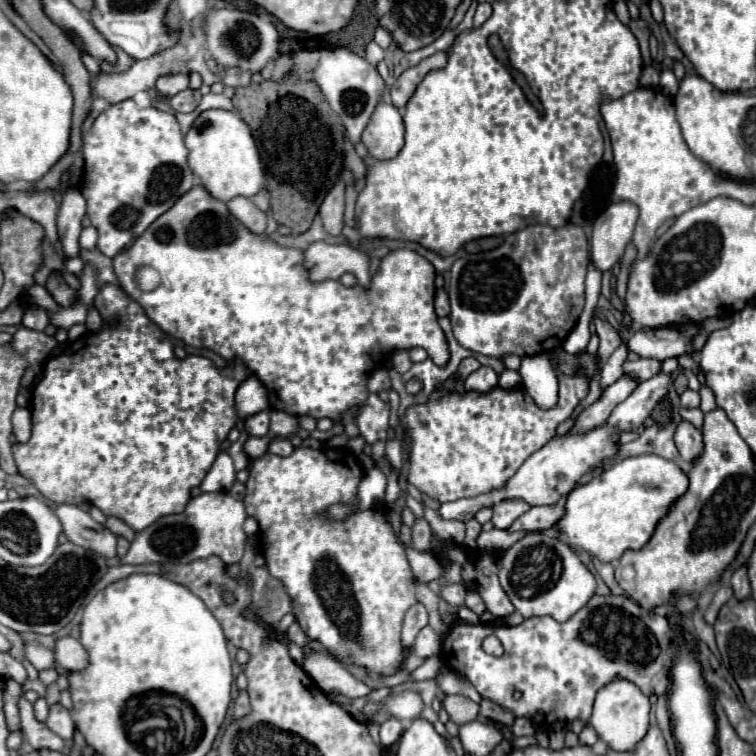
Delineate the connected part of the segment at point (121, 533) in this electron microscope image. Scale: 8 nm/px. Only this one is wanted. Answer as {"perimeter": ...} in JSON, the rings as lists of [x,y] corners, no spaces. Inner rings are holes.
{"perimeter":[[[108,517],[106,527],[108,527],[116,537],[124,537],[124,539],[128,539],[128,541],[132,541],[134,535],[136,535],[124,521],[120,521],[120,519],[116,519],[116,517]]]}

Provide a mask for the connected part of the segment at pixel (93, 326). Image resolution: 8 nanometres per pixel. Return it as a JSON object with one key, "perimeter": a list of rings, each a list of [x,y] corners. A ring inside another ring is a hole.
{"perimeter":[[[90,307],[90,309],[88,309],[86,327],[88,327],[88,331],[98,331],[98,329],[102,327],[102,317],[100,317],[100,313],[96,311],[96,307]]]}

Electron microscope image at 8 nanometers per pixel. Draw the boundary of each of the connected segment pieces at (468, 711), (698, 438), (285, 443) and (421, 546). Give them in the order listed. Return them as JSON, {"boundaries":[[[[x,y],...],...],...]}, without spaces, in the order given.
{"boundaries":[[[[448,695],[444,697],[442,705],[456,725],[464,725],[466,721],[474,721],[478,717],[478,703],[464,695]]],[[[684,419],[676,425],[674,441],[676,441],[676,447],[680,451],[680,457],[686,463],[692,463],[702,453],[702,435],[700,435],[700,431]]],[[[274,439],[270,443],[270,453],[274,453],[274,455],[288,457],[292,451],[294,451],[294,447],[292,447],[292,443],[288,439]]],[[[418,517],[412,525],[412,545],[418,551],[430,551],[430,539],[432,539],[432,529],[426,519]]]]}

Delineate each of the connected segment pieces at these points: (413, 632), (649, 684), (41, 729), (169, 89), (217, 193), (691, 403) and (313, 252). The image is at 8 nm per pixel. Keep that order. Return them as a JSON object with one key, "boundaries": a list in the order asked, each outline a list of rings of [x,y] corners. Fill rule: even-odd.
{"boundaries":[[[[416,603],[412,605],[408,611],[406,611],[406,617],[404,617],[404,625],[402,625],[402,645],[406,649],[412,647],[418,631],[422,627],[428,625],[428,613],[426,613],[426,607],[422,603]]],[[[594,595],[584,609],[580,609],[564,623],[558,623],[552,617],[532,617],[520,623],[518,627],[468,625],[468,623],[452,625],[442,643],[442,657],[444,663],[450,665],[450,669],[454,669],[458,675],[466,677],[484,699],[490,699],[510,709],[516,717],[528,717],[536,725],[542,725],[546,729],[552,727],[556,721],[582,719],[586,723],[592,713],[596,691],[604,687],[608,681],[612,681],[616,675],[636,683],[646,695],[652,693],[664,695],[670,683],[670,667],[674,663],[674,653],[676,653],[672,641],[674,641],[674,629],[670,627],[666,617],[660,617],[646,609],[642,611],[642,607],[630,597]],[[488,635],[496,635],[502,641],[504,647],[502,657],[486,655],[486,651],[482,649],[482,641]],[[514,691],[522,693],[520,701],[514,699]]],[[[22,695],[20,697],[20,717],[22,717],[22,735],[30,741],[30,745],[34,749],[52,749],[52,751],[66,751],[64,741],[50,731],[44,723],[36,721],[34,713],[32,713],[32,703]]],[[[168,73],[168,75],[158,77],[156,89],[158,89],[162,95],[172,97],[172,95],[188,89],[188,79],[190,79],[188,73]]],[[[210,109],[198,115],[190,131],[186,133],[186,147],[190,151],[188,163],[208,193],[220,201],[230,201],[238,195],[254,197],[264,185],[264,169],[260,153],[250,127],[236,111]]],[[[686,389],[682,395],[680,395],[680,405],[686,407],[686,409],[694,409],[700,405],[700,395],[692,389]]],[[[324,241],[312,243],[306,253],[304,253],[304,265],[310,271],[312,281],[324,281],[324,279],[338,279],[344,273],[352,273],[362,287],[368,287],[368,277],[370,277],[370,257],[362,251],[358,251],[352,245],[330,245]]]]}

